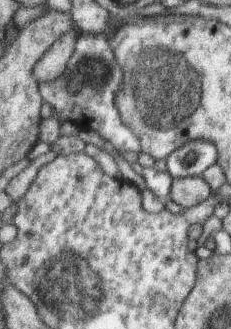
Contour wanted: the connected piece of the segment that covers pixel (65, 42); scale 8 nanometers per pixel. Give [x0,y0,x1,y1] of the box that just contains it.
[34,27,80,84]

